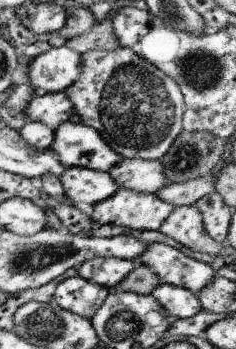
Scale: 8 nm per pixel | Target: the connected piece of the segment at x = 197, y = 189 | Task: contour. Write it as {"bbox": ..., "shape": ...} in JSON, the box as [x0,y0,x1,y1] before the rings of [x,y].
{"bbox":[154,172,216,207],"shape":[[[212,172],[210,175],[186,182],[164,185],[154,194],[173,207],[194,205],[199,198],[215,192],[215,178],[216,173]]]}

